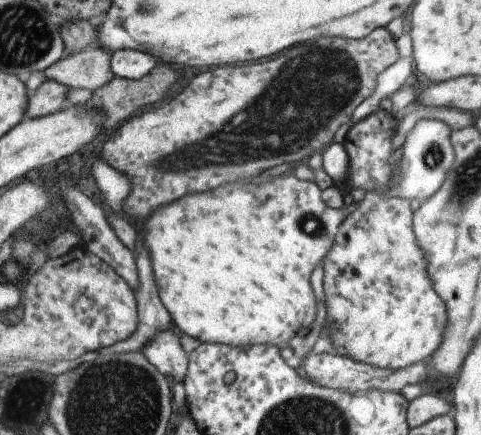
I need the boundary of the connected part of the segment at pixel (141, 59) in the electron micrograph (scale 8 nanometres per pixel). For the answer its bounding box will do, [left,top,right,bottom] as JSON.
[109,48,156,80]

